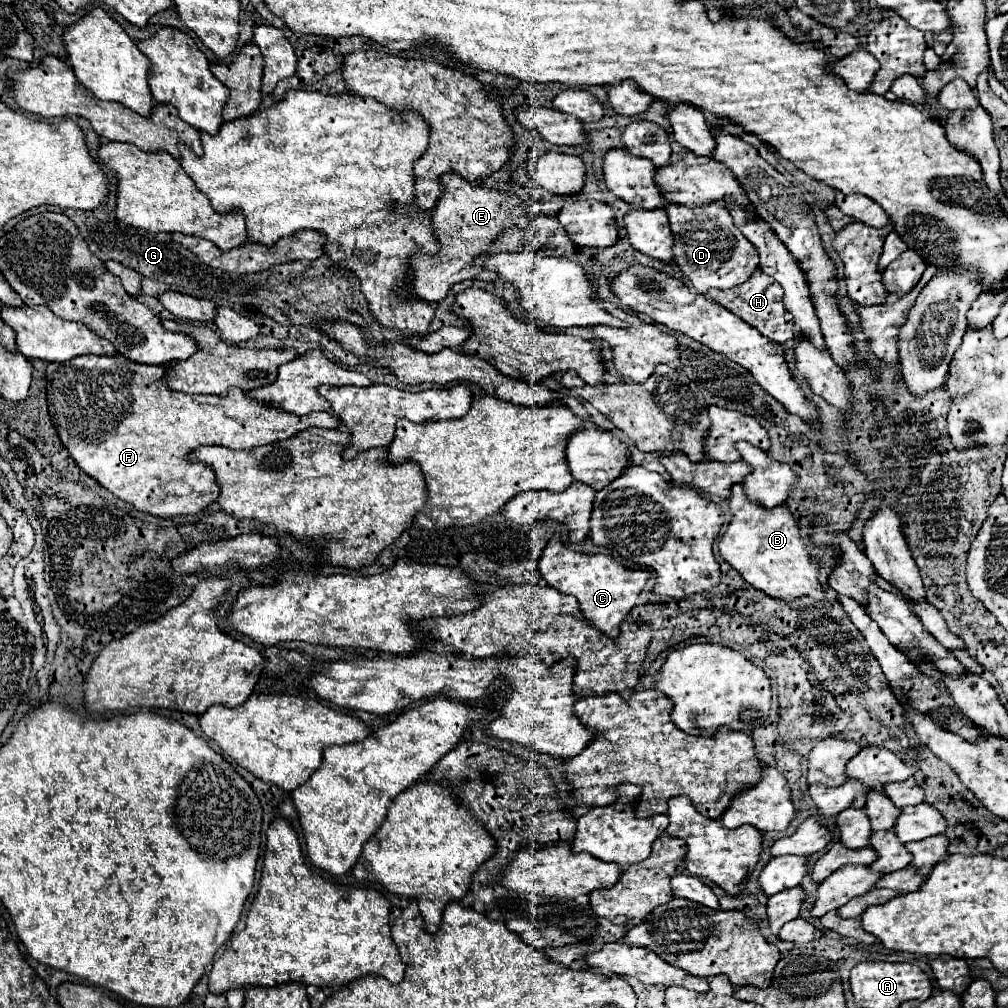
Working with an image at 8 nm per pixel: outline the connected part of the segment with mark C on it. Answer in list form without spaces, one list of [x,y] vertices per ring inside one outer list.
[[[558,534],[548,542],[548,546],[542,552],[540,572],[548,586],[552,586],[564,594],[572,594],[582,608],[584,620],[588,620],[594,628],[598,628],[602,634],[606,634],[610,638],[614,638],[620,632],[618,630],[620,622],[636,606],[638,594],[644,590],[644,586],[650,578],[650,572],[646,568],[638,568],[638,570],[624,568],[622,564],[614,562],[606,554],[586,556],[582,552],[570,550],[560,542]]]

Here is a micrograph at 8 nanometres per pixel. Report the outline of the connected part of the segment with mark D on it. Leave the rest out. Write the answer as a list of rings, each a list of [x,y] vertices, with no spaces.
[[[712,202],[712,206],[668,204],[664,210],[674,234],[674,264],[690,280],[696,292],[706,294],[710,288],[726,290],[752,276],[758,266],[756,248],[752,248],[752,244],[734,226],[726,206],[720,206],[720,202]]]

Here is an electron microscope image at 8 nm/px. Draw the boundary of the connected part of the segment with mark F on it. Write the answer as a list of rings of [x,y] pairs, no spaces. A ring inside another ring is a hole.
[[[78,356],[68,362],[50,362],[46,366],[46,396],[48,396],[48,414],[56,426],[56,432],[70,452],[72,460],[80,470],[92,476],[98,484],[110,490],[124,502],[130,502],[136,510],[170,518],[200,514],[208,504],[212,504],[220,488],[214,480],[214,472],[208,466],[190,462],[188,454],[204,444],[218,444],[226,448],[254,448],[262,444],[272,444],[286,440],[296,432],[302,432],[310,426],[318,428],[338,428],[338,418],[328,412],[316,412],[308,416],[288,414],[284,410],[262,406],[244,396],[242,390],[230,390],[226,398],[220,396],[190,396],[182,392],[170,392],[156,386],[156,380],[164,374],[162,366],[138,364],[124,356]],[[110,422],[116,422],[116,428],[110,430]]]

